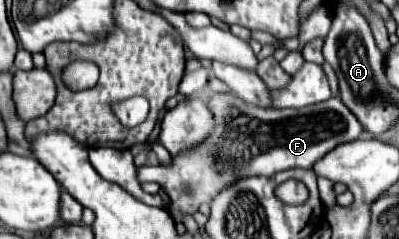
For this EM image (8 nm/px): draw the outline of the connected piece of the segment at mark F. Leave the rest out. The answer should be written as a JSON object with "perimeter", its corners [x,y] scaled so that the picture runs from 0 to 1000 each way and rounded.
{"perimeter":[[[566,381],[526,397],[521,456],[536,473],[536,540],[506,607],[431,657],[426,690],[346,707],[351,757],[391,757],[421,808],[426,891],[446,933],[456,891],[491,891],[506,849],[526,849],[596,741],[677,741],[737,699],[777,707],[827,623],[887,590],[907,556],[902,506],[842,406],[757,456],[652,456]]]}

